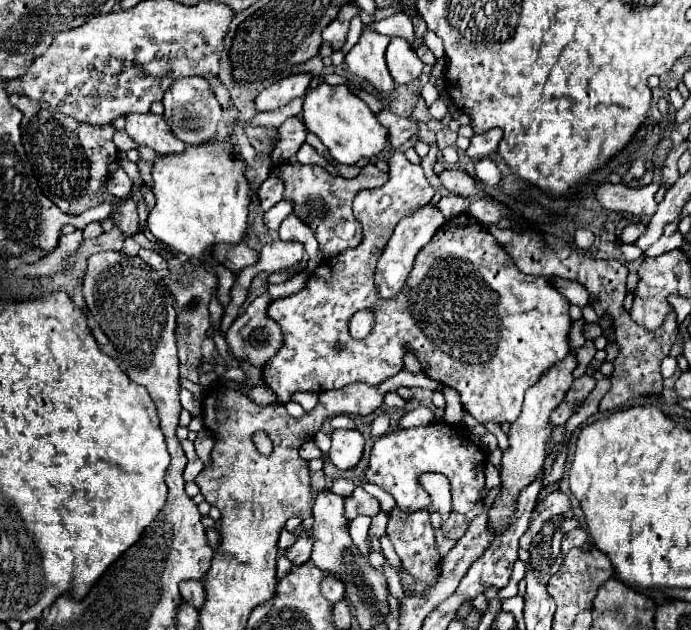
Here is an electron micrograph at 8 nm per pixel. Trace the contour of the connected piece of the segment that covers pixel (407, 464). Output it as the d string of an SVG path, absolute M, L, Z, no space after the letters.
M431 424L425 428L393 430L375 440L365 478L367 482L377 484L385 492L389 492L395 498L399 510L417 512L429 508L429 494L419 486L419 474L441 472L451 484L453 510L465 514L475 508L479 492L485 486L485 458L485 450L481 446L473 446L455 426Z

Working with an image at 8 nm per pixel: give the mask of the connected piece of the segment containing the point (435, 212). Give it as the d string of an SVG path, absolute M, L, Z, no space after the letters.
M425 204L425 206L417 208L415 212L411 212L409 216L399 220L399 224L395 226L393 236L389 238L383 254L379 256L377 270L375 270L375 286L377 286L381 298L393 298L401 290L403 282L407 280L407 274L411 272L411 266L413 266L413 260L415 260L417 252L439 230L439 226L443 226L443 222L445 222L445 218L439 212L437 204Z

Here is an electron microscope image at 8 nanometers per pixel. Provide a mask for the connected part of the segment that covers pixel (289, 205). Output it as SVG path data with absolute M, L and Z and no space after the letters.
M281 200L277 206L273 206L273 208L269 208L269 210L265 212L265 226L267 226L269 230L279 230L281 222L283 222L291 212L293 212L293 202L291 202L291 200Z

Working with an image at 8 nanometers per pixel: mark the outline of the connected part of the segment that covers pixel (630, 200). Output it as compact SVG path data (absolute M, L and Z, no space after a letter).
M653 182L643 188L629 188L623 184L597 184L593 194L595 200L613 212L629 212L629 214L653 214L657 202L653 194L659 190L659 184Z

